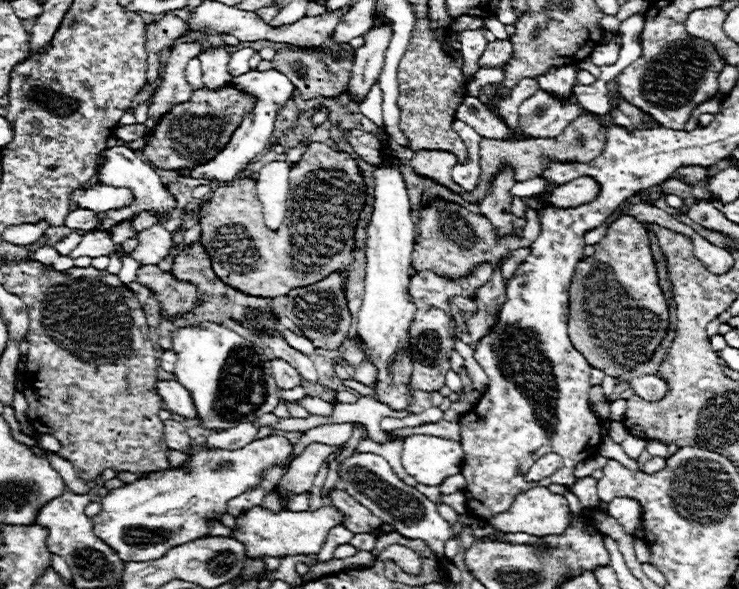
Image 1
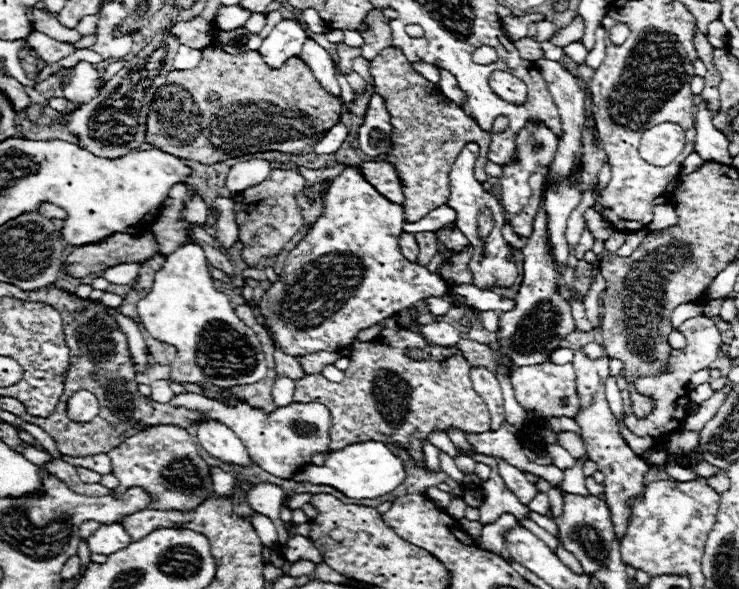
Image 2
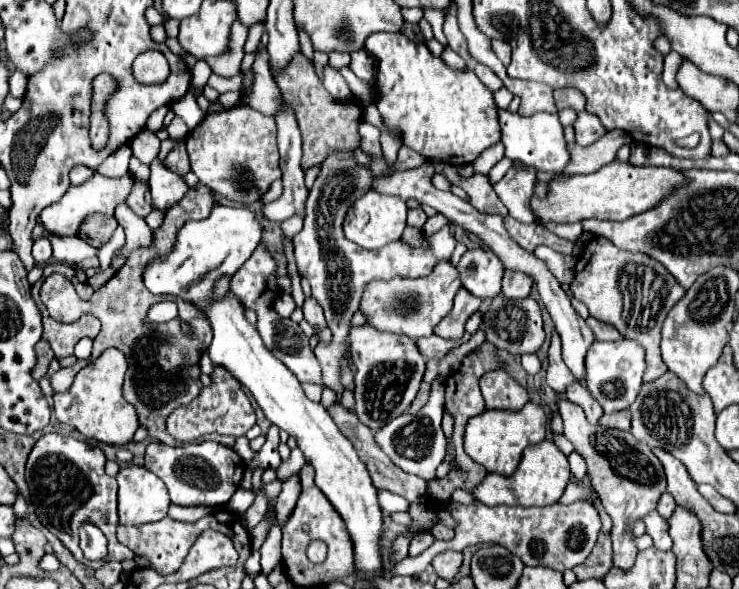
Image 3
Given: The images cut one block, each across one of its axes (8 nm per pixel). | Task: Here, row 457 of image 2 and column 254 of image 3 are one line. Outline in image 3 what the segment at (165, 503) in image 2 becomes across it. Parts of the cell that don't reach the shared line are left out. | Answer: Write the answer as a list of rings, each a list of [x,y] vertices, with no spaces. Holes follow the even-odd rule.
[[[250,106],[230,108],[222,114],[206,116],[206,120],[186,136],[186,148],[192,172],[198,180],[214,194],[244,206],[260,200],[270,184],[282,176],[276,146],[276,124],[272,116],[264,116]]]

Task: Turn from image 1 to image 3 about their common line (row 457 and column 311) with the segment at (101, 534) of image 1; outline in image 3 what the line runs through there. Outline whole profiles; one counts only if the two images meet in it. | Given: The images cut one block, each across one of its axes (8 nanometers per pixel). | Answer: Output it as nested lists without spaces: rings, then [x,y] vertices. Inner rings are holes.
[[[336,152],[334,156],[328,156],[326,162],[322,162],[322,172],[316,178],[314,186],[310,188],[310,196],[306,202],[306,220],[300,234],[294,236],[294,258],[296,266],[302,278],[306,278],[312,286],[312,296],[318,300],[318,304],[324,308],[328,328],[334,334],[332,344],[318,344],[314,354],[322,366],[322,382],[336,390],[338,400],[342,392],[340,384],[340,358],[344,356],[348,342],[348,328],[350,318],[360,306],[360,296],[364,290],[364,284],[368,284],[374,278],[390,278],[390,276],[426,276],[436,260],[450,260],[450,254],[454,250],[456,238],[450,234],[450,228],[444,226],[436,234],[426,236],[430,242],[428,250],[420,248],[408,248],[406,244],[392,242],[386,244],[380,250],[364,250],[358,244],[350,242],[342,234],[342,222],[348,212],[348,208],[364,196],[368,188],[368,180],[372,178],[372,172],[368,168],[358,166],[350,152]]]

